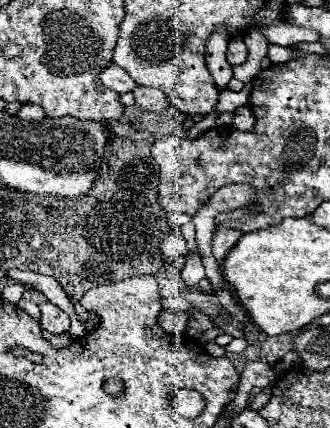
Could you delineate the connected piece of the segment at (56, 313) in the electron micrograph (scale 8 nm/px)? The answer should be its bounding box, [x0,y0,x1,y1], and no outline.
[39,302,69,334]

